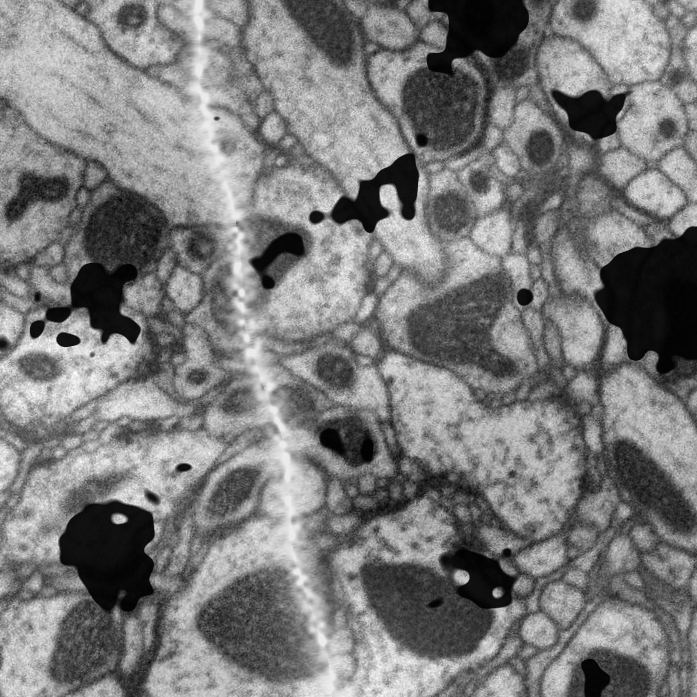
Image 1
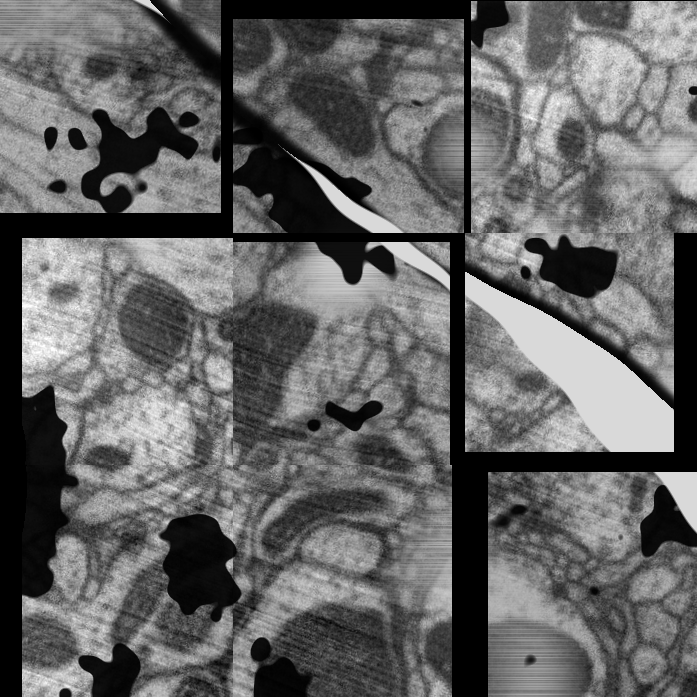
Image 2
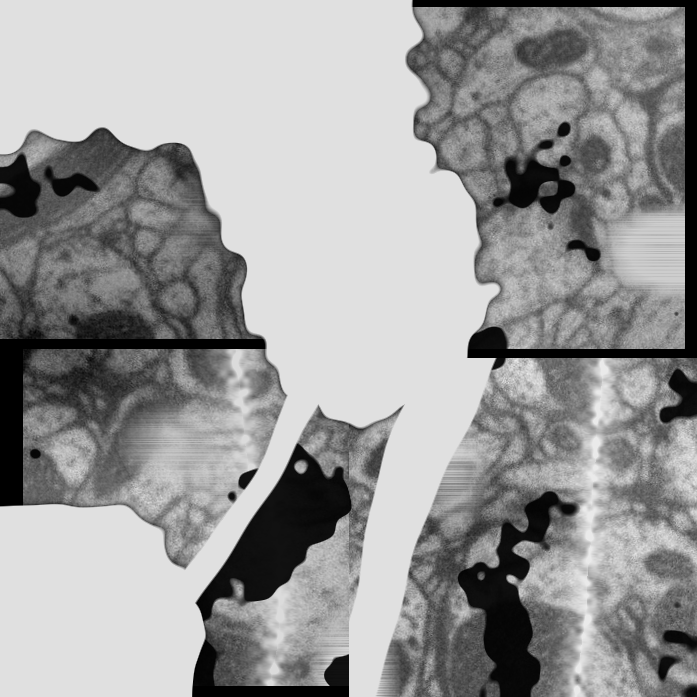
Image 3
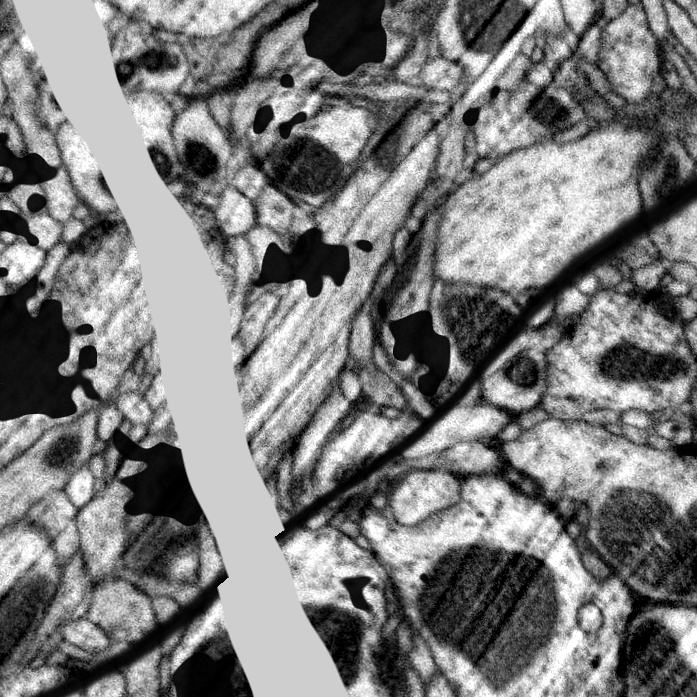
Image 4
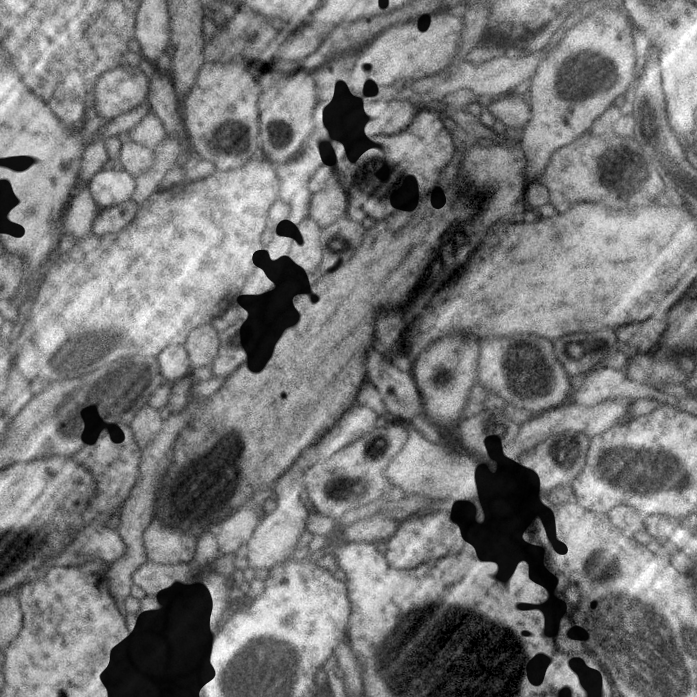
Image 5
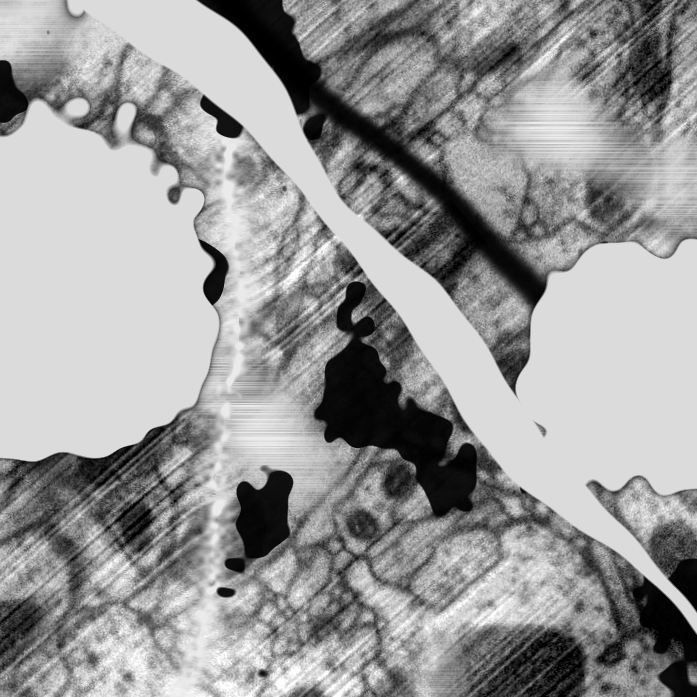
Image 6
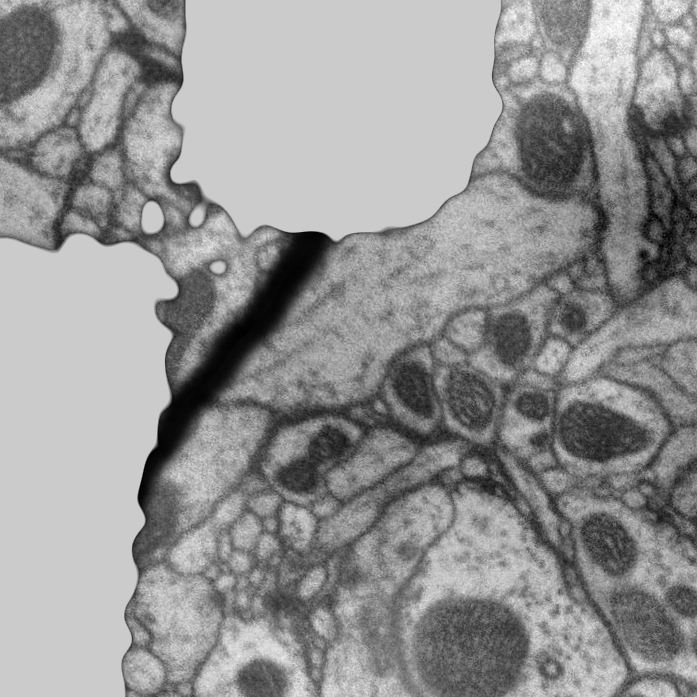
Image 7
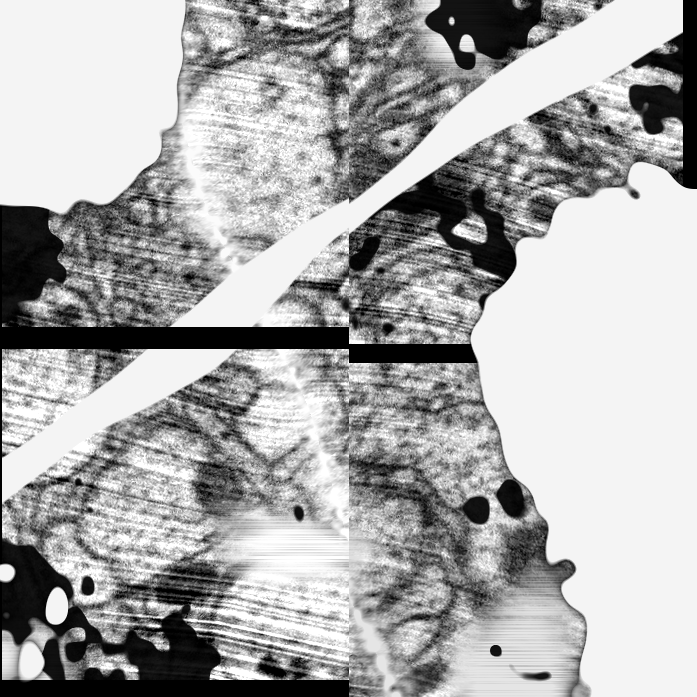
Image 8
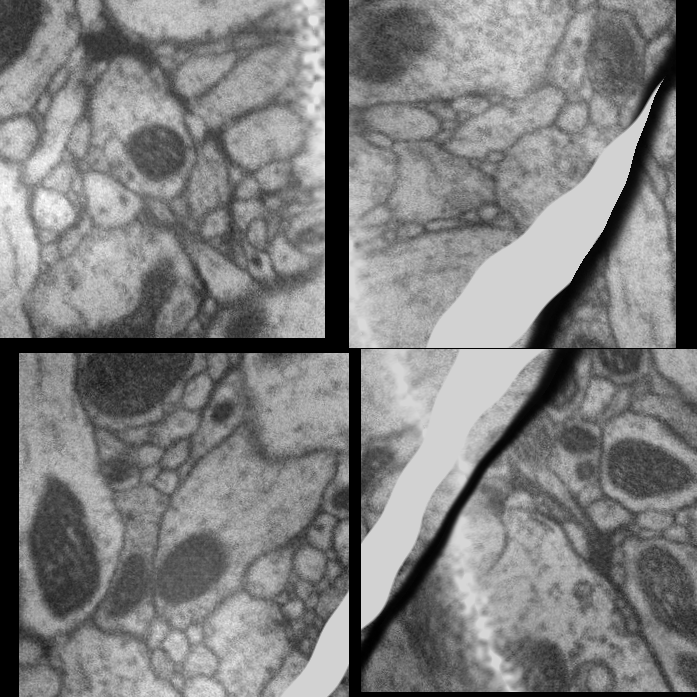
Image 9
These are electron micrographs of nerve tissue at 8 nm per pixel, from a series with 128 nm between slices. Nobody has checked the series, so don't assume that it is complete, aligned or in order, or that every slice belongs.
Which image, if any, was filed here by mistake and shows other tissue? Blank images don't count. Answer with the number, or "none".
8

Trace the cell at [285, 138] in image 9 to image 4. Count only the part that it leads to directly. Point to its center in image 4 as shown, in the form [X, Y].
[289, 109]

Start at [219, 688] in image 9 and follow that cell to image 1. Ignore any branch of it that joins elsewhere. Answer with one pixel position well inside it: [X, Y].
[539, 631]

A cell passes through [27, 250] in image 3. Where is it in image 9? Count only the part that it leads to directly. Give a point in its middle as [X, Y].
[27, 692]

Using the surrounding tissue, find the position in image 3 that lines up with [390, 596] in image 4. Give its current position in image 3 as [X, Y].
[429, 641]

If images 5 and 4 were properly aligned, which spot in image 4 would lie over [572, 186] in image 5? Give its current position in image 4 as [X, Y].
[503, 137]

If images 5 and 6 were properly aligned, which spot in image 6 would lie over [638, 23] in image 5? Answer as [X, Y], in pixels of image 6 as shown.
[635, 8]

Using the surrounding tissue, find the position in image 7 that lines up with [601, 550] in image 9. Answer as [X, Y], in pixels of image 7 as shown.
[558, 516]

